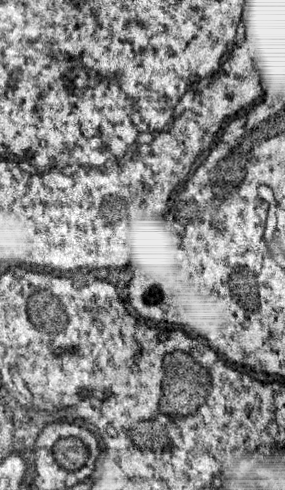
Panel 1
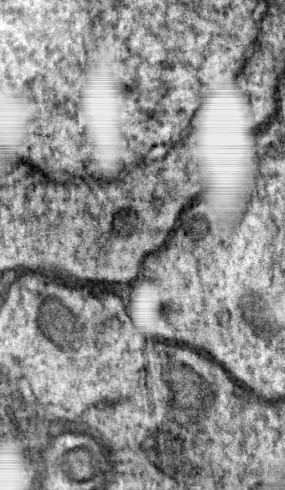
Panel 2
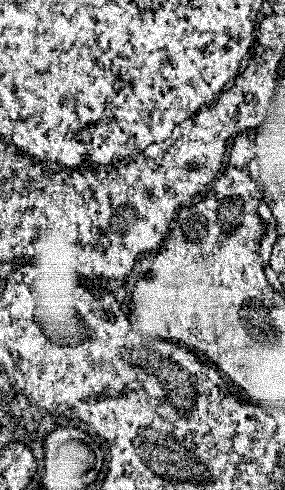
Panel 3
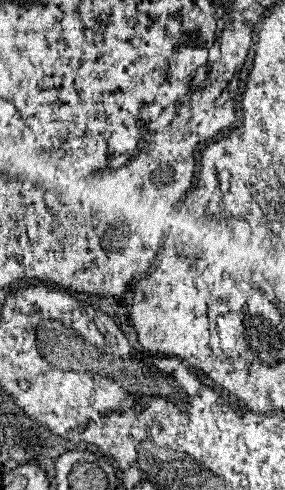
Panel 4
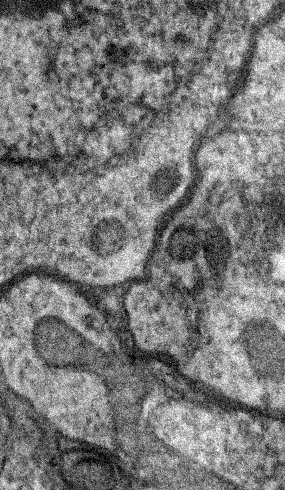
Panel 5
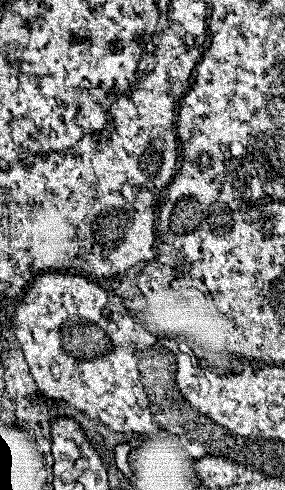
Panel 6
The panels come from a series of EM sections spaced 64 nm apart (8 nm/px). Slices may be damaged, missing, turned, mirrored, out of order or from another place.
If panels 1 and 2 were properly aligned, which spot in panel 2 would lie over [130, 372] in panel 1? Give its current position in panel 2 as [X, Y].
[136, 386]

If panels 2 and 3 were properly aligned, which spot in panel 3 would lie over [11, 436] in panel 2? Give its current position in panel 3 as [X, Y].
[3, 429]

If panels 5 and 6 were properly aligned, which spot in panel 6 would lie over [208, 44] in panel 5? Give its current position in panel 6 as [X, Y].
[168, 15]

